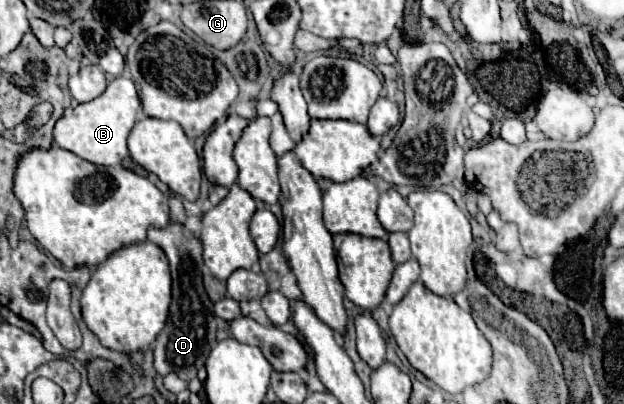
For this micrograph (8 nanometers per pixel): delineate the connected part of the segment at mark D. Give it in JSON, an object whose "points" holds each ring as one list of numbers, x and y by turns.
{"points":[[168,222,164,228,150,226,148,240,156,242,168,256,172,270,172,304,170,318,166,320,164,330,156,338,154,346,154,368,162,376,176,372,182,380,190,382,196,378,198,370,204,366,212,346,216,344,216,318,214,304,206,296,202,286,202,242,182,224]]}

